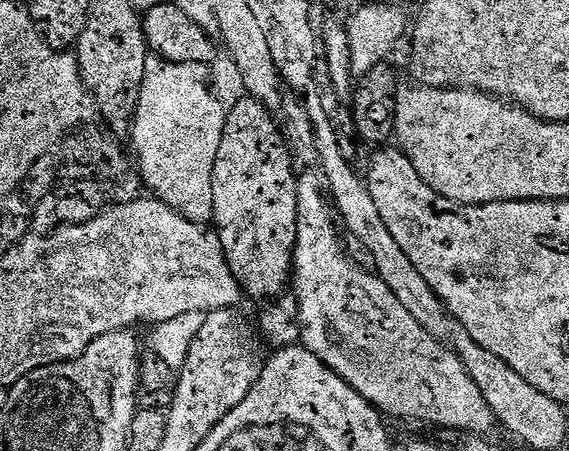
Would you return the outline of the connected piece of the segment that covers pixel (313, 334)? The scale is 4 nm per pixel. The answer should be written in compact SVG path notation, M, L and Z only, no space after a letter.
M302 173L297 184L297 243L293 249L291 290L297 299L305 349L390 419L418 418L436 428L489 432L485 430L495 426L494 412L462 364L461 355L456 349L448 350L435 335L428 334L424 324L412 314L413 310L376 273L368 270L368 274L345 255L337 235L334 207L323 189L322 179L318 175L317 178Z

